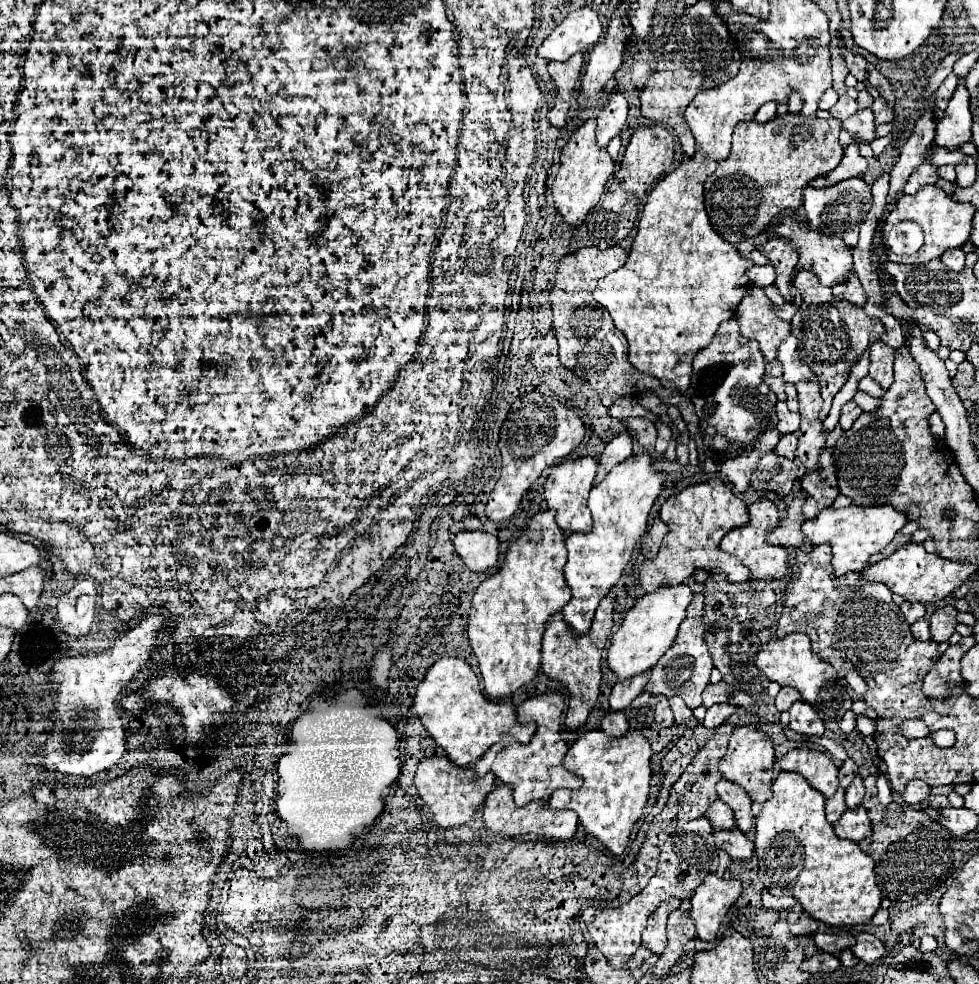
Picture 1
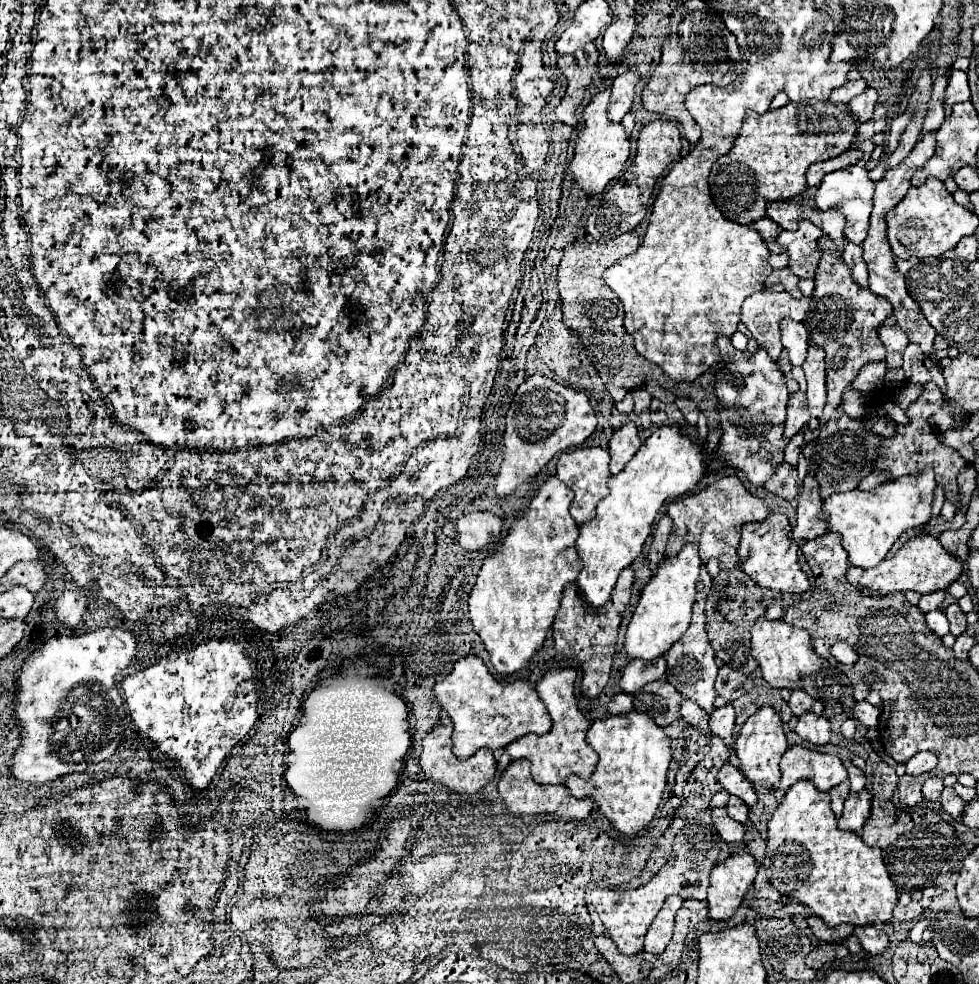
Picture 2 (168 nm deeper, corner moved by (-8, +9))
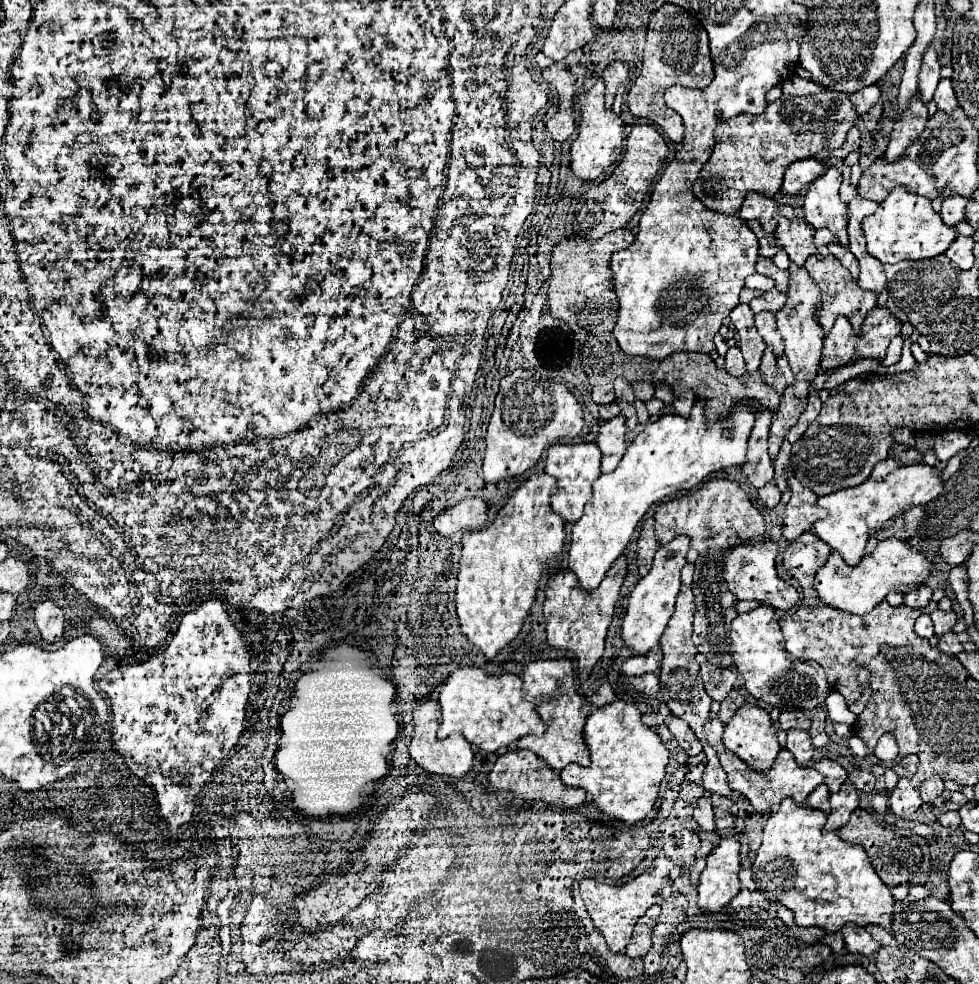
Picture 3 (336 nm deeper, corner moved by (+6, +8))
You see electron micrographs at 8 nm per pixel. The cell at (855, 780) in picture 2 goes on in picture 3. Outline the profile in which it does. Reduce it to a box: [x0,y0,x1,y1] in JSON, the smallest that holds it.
[814,758,848,792]

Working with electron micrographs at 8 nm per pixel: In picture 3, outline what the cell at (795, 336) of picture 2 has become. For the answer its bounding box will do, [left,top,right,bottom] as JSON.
[756,312,784,356]

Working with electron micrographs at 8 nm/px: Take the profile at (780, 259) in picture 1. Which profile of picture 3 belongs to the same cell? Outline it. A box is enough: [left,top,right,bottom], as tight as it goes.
[774,216,816,266]

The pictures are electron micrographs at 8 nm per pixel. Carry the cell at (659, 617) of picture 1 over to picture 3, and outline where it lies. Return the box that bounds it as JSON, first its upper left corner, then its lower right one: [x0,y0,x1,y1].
[622,534,690,654]

